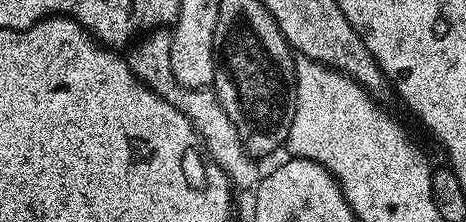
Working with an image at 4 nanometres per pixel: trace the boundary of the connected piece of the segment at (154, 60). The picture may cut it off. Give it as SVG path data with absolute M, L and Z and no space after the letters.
M166 29L145 32L129 48L131 51L130 55L125 56L126 64L130 66L134 76L145 87L152 89L152 93L164 97L164 101L168 101L168 105L180 109L180 113L184 113L184 117L190 119L198 133L199 140L204 144L205 154L213 159L214 164L230 178L231 188L235 192L253 192L260 182L259 160L255 156L246 154L244 145L240 141L240 133L236 133L236 125L232 125L228 113L224 113L224 105L220 105L218 96L210 87L188 89L184 85L180 85L180 81L176 81L176 73L172 73L170 36L171 32Z

